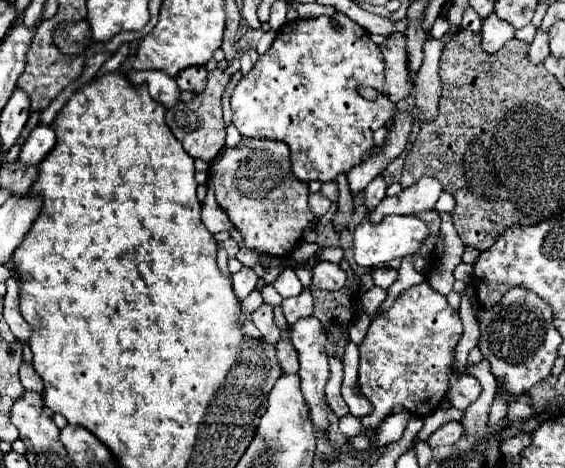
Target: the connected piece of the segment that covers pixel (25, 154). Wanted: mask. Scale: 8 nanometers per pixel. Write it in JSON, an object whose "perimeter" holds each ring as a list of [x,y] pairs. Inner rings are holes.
{"perimeter":[[[38,125],[26,139],[22,153],[18,161],[24,161],[28,165],[38,165],[54,147],[56,143],[56,133],[50,125]]]}

